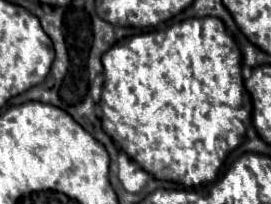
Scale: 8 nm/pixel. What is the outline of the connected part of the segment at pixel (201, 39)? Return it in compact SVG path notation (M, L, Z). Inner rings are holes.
M213 16L189 18L189 20L183 20L179 24L169 26L165 32L137 34L137 36L129 38L127 42L111 46L111 50L107 50L103 54L103 66L105 66L105 84L103 84L103 94L101 94L101 102L99 102L99 106L103 110L103 130L123 148L123 152L127 152L129 158L139 162L139 166L143 166L143 170L147 170L149 174L153 174L159 180L179 182L179 184L189 186L189 188L211 182L217 176L217 170L221 168L227 154L239 146L239 142L245 136L247 126L251 126L251 100L247 98L247 90L243 86L241 50L235 44L235 40L227 34L227 30L219 18L213 18Z

